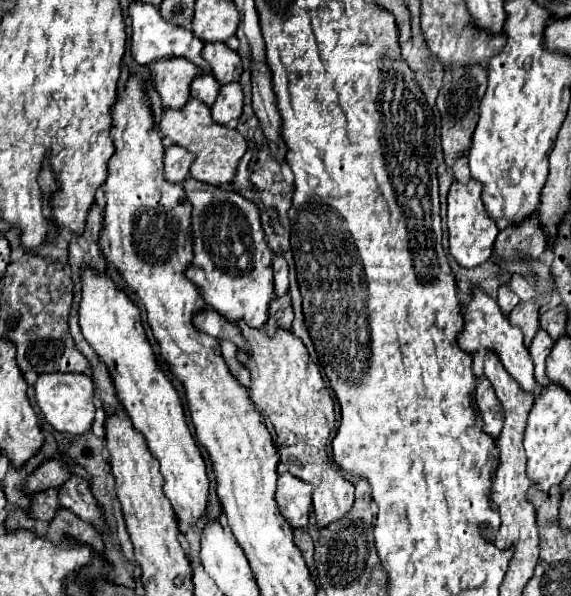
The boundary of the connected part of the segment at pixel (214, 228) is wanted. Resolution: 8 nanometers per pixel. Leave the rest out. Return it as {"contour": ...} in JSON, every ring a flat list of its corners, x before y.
{"contour":[[192,177,184,181,184,191,186,191,188,201,192,203,192,227,194,227,194,233,192,233,194,235,194,261,186,269,186,277,200,289,206,305,210,305,218,311,216,313,214,309,204,309,202,313,198,313,192,319,192,323,202,333,206,333,218,341,228,339,238,349,244,349,242,331,234,323,246,321,250,327,262,329,268,321,268,307,274,299,274,283,272,283,272,257,274,257,274,253,268,249,268,245,264,241,264,231,260,225,258,207,252,205,250,201,246,201,244,197,240,197,232,189,222,189,222,187,214,187,208,183,200,183]]}

